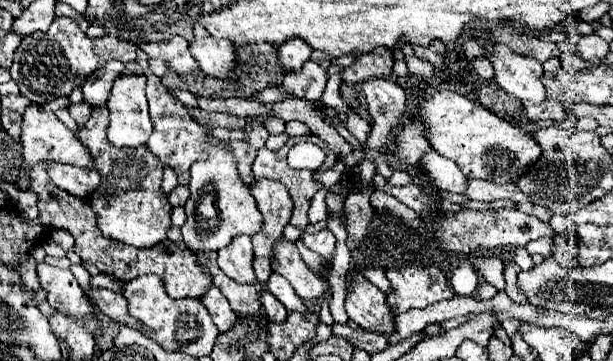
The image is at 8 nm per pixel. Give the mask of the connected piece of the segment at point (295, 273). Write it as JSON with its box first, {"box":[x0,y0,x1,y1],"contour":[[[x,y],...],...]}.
{"box":[272,239,330,301],"contour":[[[286,239],[278,241],[278,245],[274,247],[272,269],[276,273],[280,273],[282,277],[286,277],[304,301],[322,299],[330,291],[330,285],[308,269],[308,265],[302,261],[296,245]]]}

